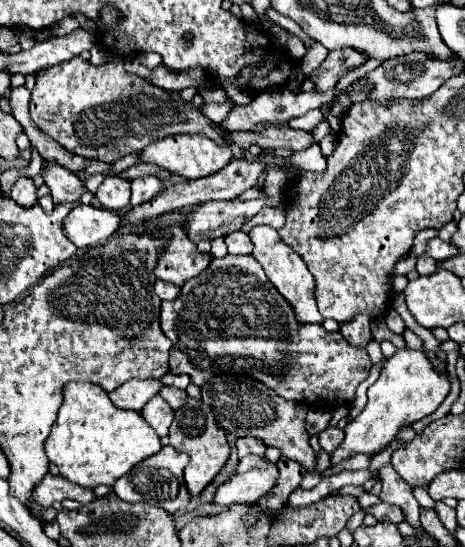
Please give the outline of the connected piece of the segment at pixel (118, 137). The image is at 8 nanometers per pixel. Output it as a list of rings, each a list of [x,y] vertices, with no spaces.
[[[76,57],[40,71],[30,99],[32,121],[70,153],[104,163],[140,153],[146,145],[178,133],[204,133],[220,147],[230,147],[234,159],[244,159],[246,149],[232,145],[228,141],[228,129],[208,121],[198,105],[174,101],[168,91],[126,73],[122,63],[120,57],[112,57],[106,65],[94,67],[82,57]]]

